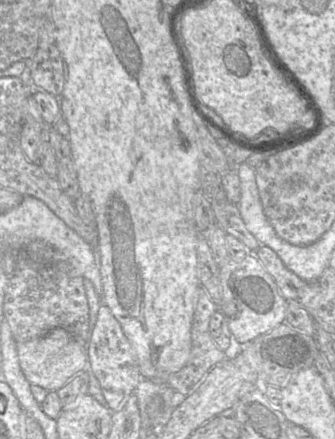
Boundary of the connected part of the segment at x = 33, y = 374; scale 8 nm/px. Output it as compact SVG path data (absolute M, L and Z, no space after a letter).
M54 328L45 335L28 341L17 342L20 368L30 384L49 391L58 391L78 372L85 370L87 348L80 340L63 328Z

